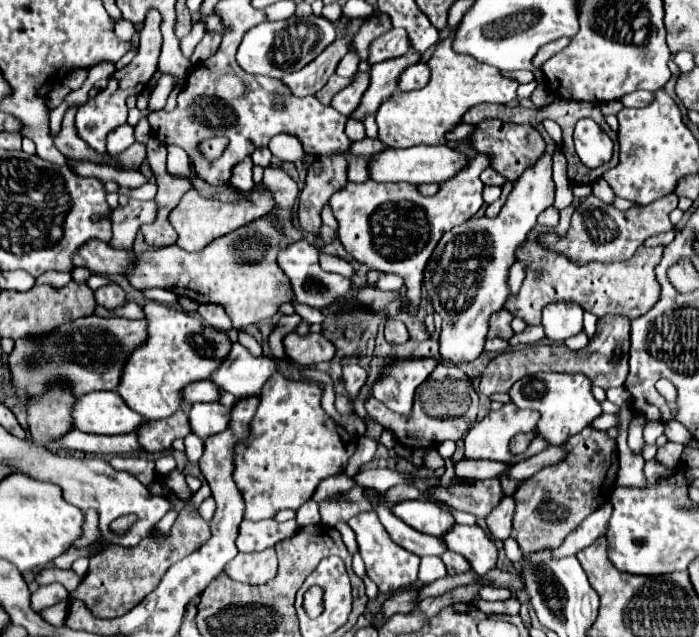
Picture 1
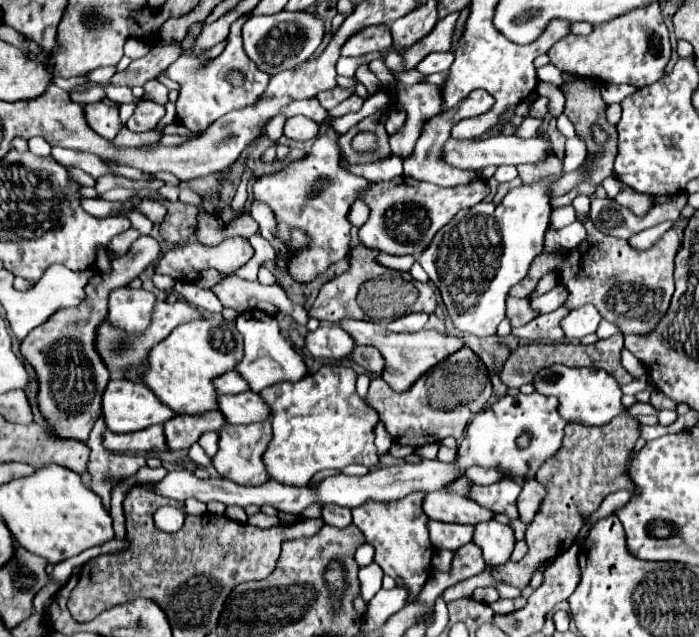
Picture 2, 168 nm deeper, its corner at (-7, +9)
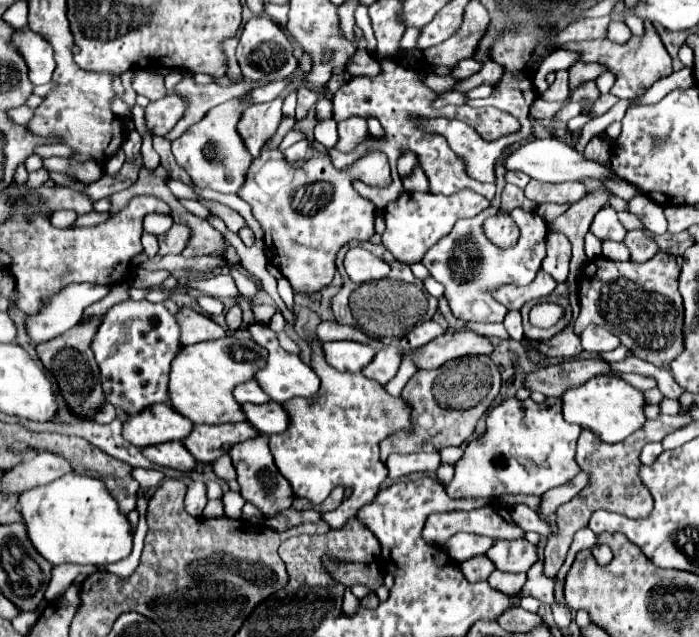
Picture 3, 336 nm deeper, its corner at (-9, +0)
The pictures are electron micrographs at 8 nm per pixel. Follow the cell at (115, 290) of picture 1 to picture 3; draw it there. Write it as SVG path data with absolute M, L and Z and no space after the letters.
M123 301L113 305L101 319L99 331L91 341L91 351L101 369L101 385L107 403L125 415L137 415L155 403L171 403L167 395L171 361L181 351L177 315L179 305L175 301L149 303Z

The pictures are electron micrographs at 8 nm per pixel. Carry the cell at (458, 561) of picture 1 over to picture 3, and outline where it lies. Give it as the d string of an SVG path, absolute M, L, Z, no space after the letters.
M479 555L479 557L473 557L473 559L463 561L463 563L461 563L461 569L463 569L465 577L467 577L471 583L477 583L477 581L485 581L485 579L495 571L495 565L491 563L489 557Z

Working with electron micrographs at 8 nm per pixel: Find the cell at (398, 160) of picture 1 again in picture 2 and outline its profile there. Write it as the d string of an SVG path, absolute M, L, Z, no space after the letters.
M493 136L493 138L485 138L485 140L473 140L473 142L465 142L465 140L457 140L457 138L449 138L445 142L445 150L443 150L443 162L449 162L449 166L453 168L461 168L461 170L469 170L469 172L479 172L485 166L503 166L503 164L535 164L539 160L545 158L549 150L549 142L533 136L529 140L523 138L515 138L515 136Z

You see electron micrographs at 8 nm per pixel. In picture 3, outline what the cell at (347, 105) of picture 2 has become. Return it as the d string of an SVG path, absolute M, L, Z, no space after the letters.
M363 117L345 119L339 123L339 141L337 141L335 149L341 153L349 153L357 145L367 141L367 137L369 137L369 129L367 129L367 121Z

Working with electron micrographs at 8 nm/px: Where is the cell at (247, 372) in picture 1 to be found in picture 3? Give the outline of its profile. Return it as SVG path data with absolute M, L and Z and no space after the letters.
M255 323L255 325L251 325L247 331L253 335L253 339L255 339L261 347L265 347L265 349L269 351L267 365L257 373L255 379L259 381L259 385L263 387L263 391L267 391L267 395L269 395L273 401L285 403L285 401L295 399L295 397L305 397L305 399L309 399L309 397L315 397L315 395L317 395L317 391L319 391L319 377L315 375L315 371L313 371L309 365L305 365L305 363L299 359L299 355L287 353L287 351L279 345L277 335L275 335L267 325Z

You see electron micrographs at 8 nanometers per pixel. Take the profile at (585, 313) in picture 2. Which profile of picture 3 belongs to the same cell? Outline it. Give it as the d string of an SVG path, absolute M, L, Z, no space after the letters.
M591 325L581 333L581 345L585 351L589 353L605 353L605 351L613 351L619 347L619 339L615 335L611 335L609 331L605 331L603 327Z

